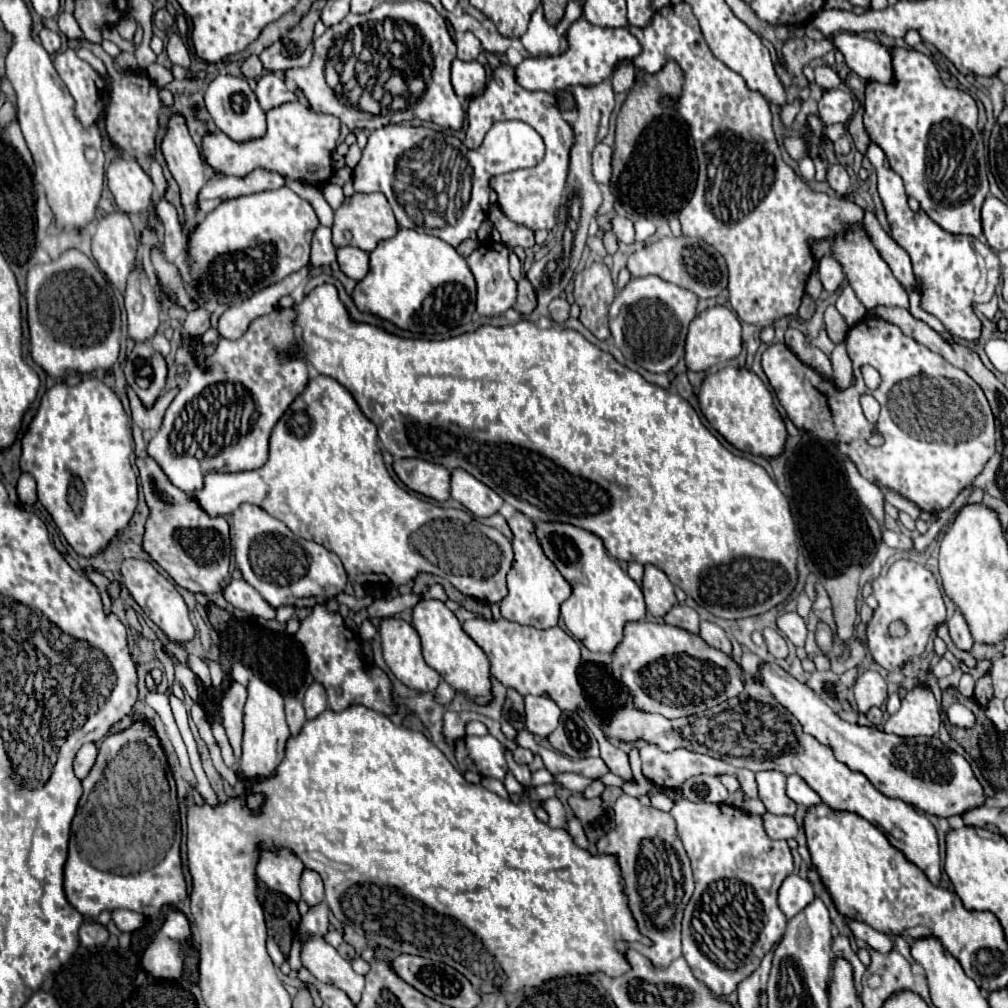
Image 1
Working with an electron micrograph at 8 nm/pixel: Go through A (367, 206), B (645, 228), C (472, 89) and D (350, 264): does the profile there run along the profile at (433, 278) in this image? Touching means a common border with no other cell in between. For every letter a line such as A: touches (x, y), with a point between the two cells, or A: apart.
A: touches (384, 239)
B: apart
C: apart
D: touches (368, 268)

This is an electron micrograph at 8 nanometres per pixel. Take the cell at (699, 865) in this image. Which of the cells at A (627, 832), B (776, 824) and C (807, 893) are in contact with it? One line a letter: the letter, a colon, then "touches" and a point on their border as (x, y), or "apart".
A: touches (692, 878)
B: touches (767, 834)
C: touches (778, 895)

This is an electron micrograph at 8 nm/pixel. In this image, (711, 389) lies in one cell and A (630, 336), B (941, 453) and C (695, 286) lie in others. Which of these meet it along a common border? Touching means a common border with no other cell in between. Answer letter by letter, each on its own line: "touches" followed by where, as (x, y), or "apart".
A: apart
B: touches (769, 386)
C: apart

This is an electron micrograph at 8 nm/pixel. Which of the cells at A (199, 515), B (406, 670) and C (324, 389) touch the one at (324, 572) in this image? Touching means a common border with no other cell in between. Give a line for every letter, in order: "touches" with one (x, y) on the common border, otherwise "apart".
A: touches (231, 540)
B: apart
C: touches (297, 534)

